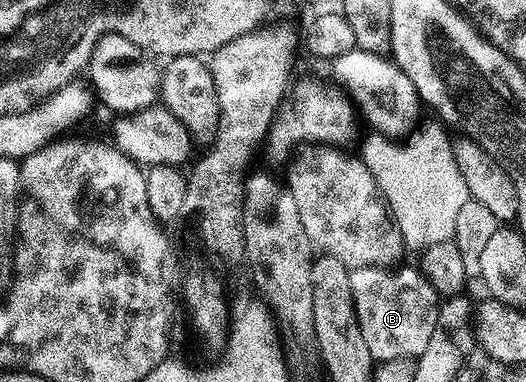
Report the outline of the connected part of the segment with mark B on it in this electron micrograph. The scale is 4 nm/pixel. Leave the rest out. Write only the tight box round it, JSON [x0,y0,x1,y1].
[349,265,439,363]

